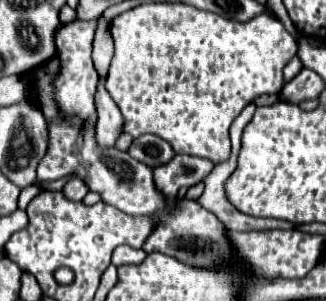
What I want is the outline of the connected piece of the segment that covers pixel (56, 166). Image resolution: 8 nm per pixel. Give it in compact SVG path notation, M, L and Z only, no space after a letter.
M75 20L75 22L65 24L57 32L57 56L61 60L61 76L55 80L55 98L57 98L59 108L67 114L67 120L49 124L49 150L37 166L37 180L51 182L51 180L59 180L59 178L75 172L89 186L89 190L101 194L103 202L119 208L121 212L125 212L129 216L153 216L153 218L157 218L155 228L151 230L151 234L147 236L147 242L143 244L145 252L161 252L161 254L173 256L179 262L193 266L193 268L233 270L237 266L237 258L233 254L233 244L231 244L231 238L227 234L225 224L219 218L215 218L215 214L211 214L209 210L205 210L203 206L199 206L197 202L187 200L187 198L173 198L173 200L163 198L163 192L159 192L155 182L153 182L153 170L149 166L143 166L141 162L131 158L127 152L119 152L115 148L103 148L103 150L97 148L95 128L93 128L97 122L97 114L95 114L93 96L95 96L95 84L97 84L99 74L97 74L93 60L91 60L95 32L97 32L97 20Z

